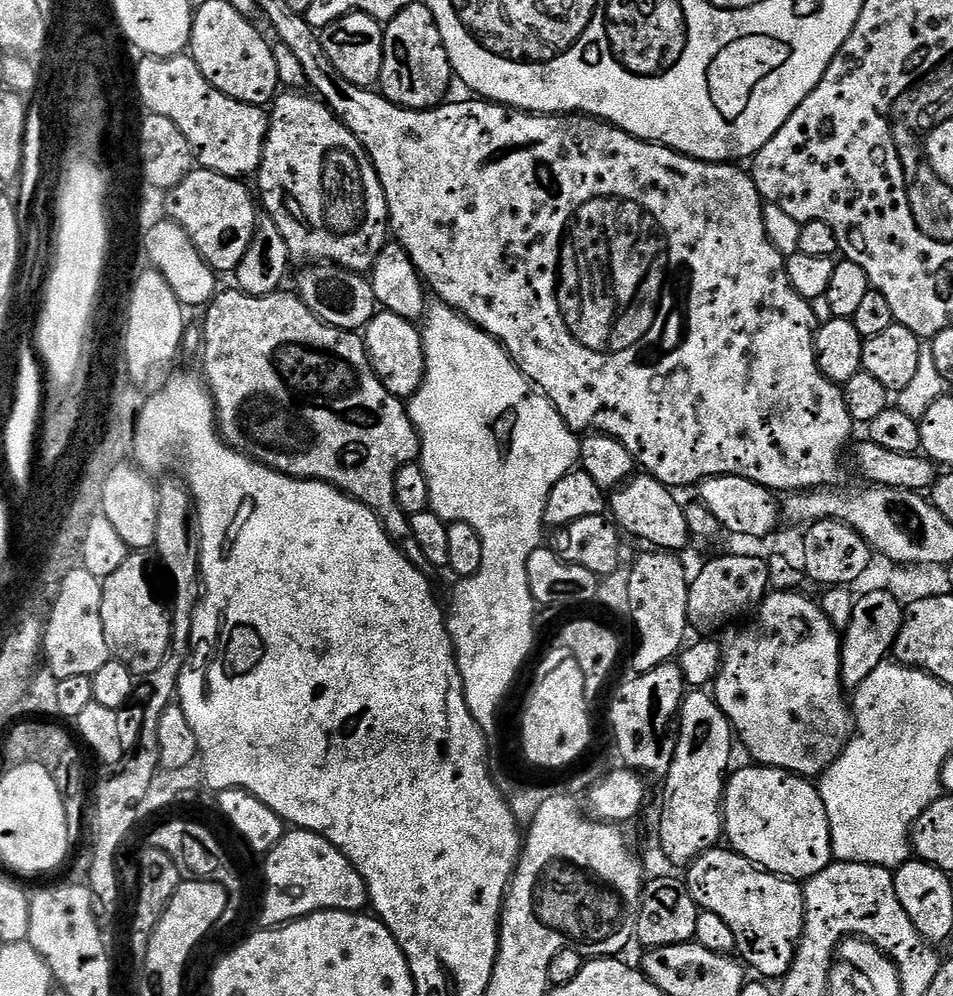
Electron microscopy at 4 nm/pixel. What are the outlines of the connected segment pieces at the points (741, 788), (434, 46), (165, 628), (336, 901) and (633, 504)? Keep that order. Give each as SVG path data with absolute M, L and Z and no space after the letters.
M751 766L752 768L740 768L729 775L724 786L724 836L732 851L739 856L744 856L757 868L762 868L766 872L772 872L776 876L782 876L797 882L806 882L814 874L826 870L828 865L833 863L832 839L830 838L830 822L826 818L826 806L820 797L819 787L811 779L803 776L796 776L793 772L783 772L780 768L765 768L763 766Z
M422 2L406 6L393 20L383 25L384 53L382 54L382 74L378 85L379 91L391 104L399 108L435 108L445 103L448 87L454 84L454 73L446 46L442 46L442 34L438 34L438 22L434 14Z
M133 551L126 562L122 562L122 566L118 566L118 570L114 570L114 574L102 582L102 630L106 634L106 646L111 659L122 662L138 678L151 677L152 673L159 670L172 646L172 617L169 609L164 609L156 601L156 596L148 585L148 564L144 561L144 556L143 551Z
M288 830L267 853L264 864L264 884L268 889L264 892L264 916L272 926L279 925L285 919L284 904L292 914L307 914L310 912L358 912L363 913L369 907L368 887L358 874L358 870L340 853L324 836L317 832L303 830Z
M636 474L624 481L610 496L610 516L628 533L650 543L659 551L681 553L691 536L686 526L684 504L676 501L677 493L647 474Z

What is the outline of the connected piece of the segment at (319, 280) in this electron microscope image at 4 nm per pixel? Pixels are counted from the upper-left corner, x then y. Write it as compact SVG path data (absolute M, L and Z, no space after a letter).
M314 262L303 268L306 269L298 278L296 290L304 304L320 320L348 331L361 331L367 327L376 315L378 305L371 281L365 275L323 262Z

